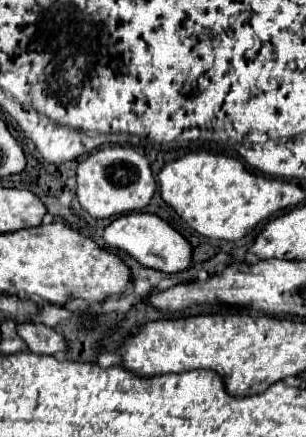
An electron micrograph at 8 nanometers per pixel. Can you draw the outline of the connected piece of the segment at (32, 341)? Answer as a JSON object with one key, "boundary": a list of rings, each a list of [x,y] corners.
{"boundary":[[[17,324],[17,334],[27,342],[29,350],[35,354],[57,354],[67,350],[63,336],[43,324]]]}

